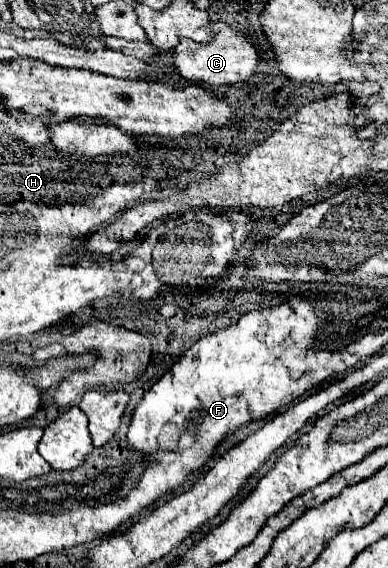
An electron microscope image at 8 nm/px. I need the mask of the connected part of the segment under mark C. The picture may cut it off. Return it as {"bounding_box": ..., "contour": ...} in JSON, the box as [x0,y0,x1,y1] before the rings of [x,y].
{"bounding_box":[174,25,260,87],"contour":[[[222,25],[220,31],[216,31],[212,35],[210,41],[198,43],[192,39],[182,39],[174,49],[174,73],[184,77],[186,81],[198,83],[198,85],[208,85],[208,87],[220,87],[220,85],[234,85],[240,81],[250,79],[250,75],[254,73],[260,57],[254,49],[254,45],[250,45],[246,35],[238,35],[236,31],[232,31],[228,25]]]}

